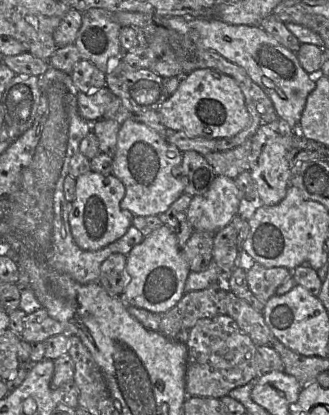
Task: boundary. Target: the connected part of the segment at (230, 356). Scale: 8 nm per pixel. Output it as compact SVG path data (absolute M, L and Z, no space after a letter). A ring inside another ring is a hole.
M228 314L198 320L185 344L188 350L185 376L188 396L220 399L259 376L256 345Z

